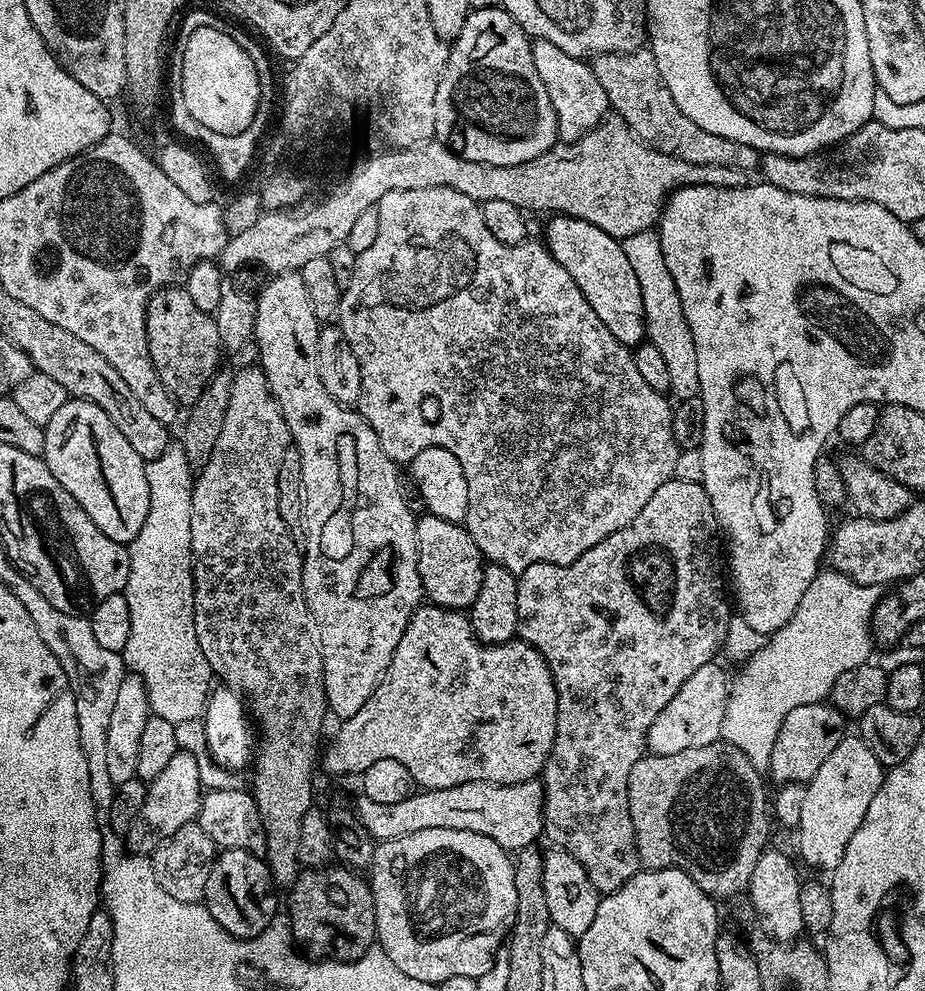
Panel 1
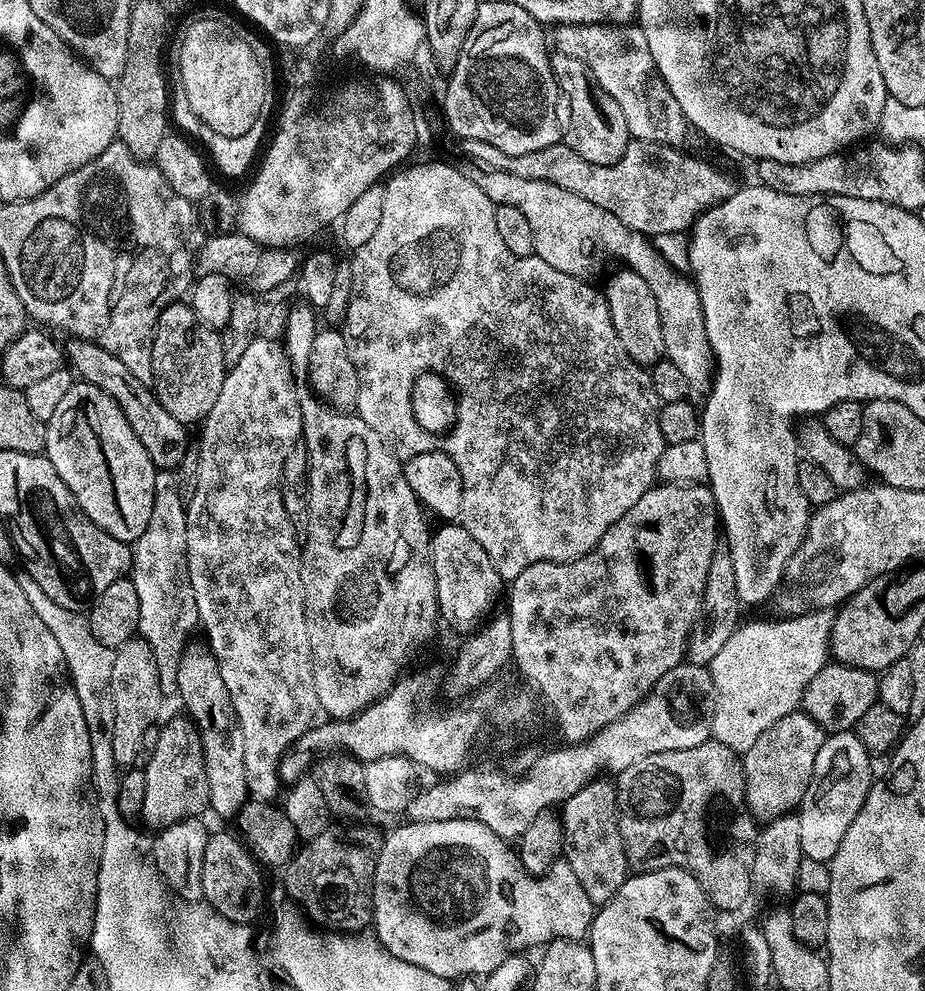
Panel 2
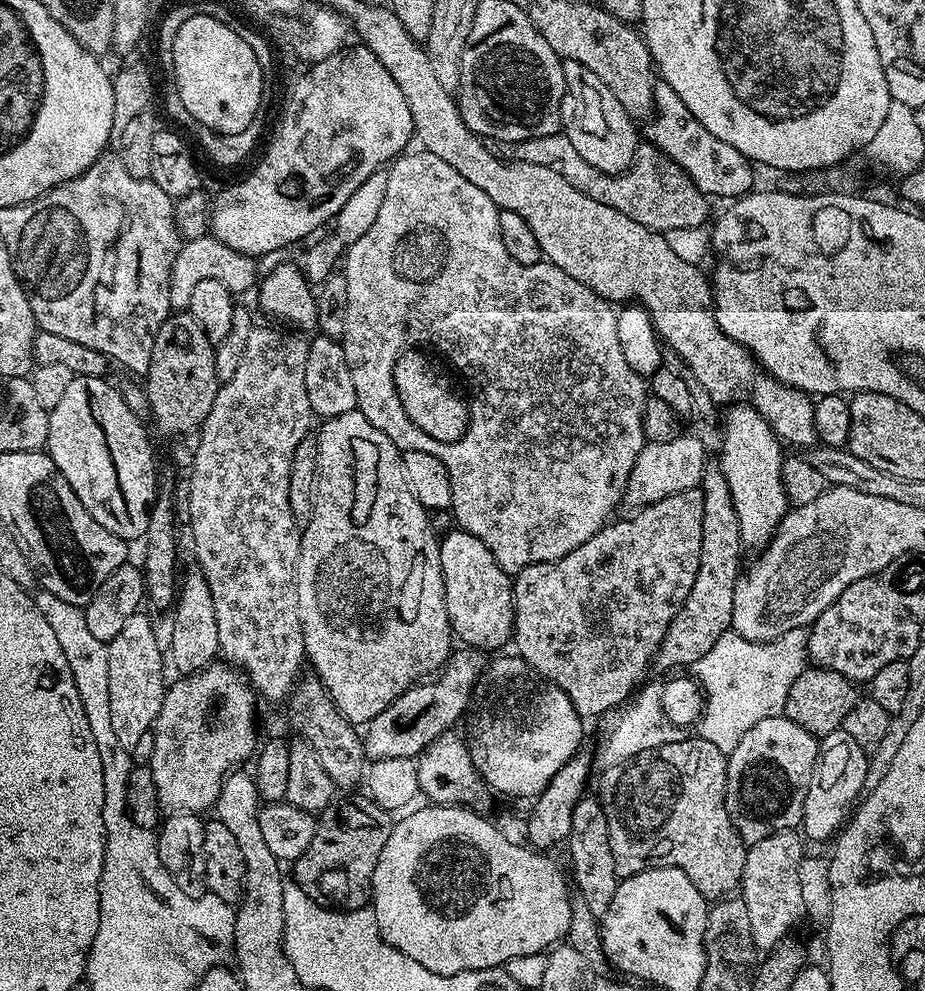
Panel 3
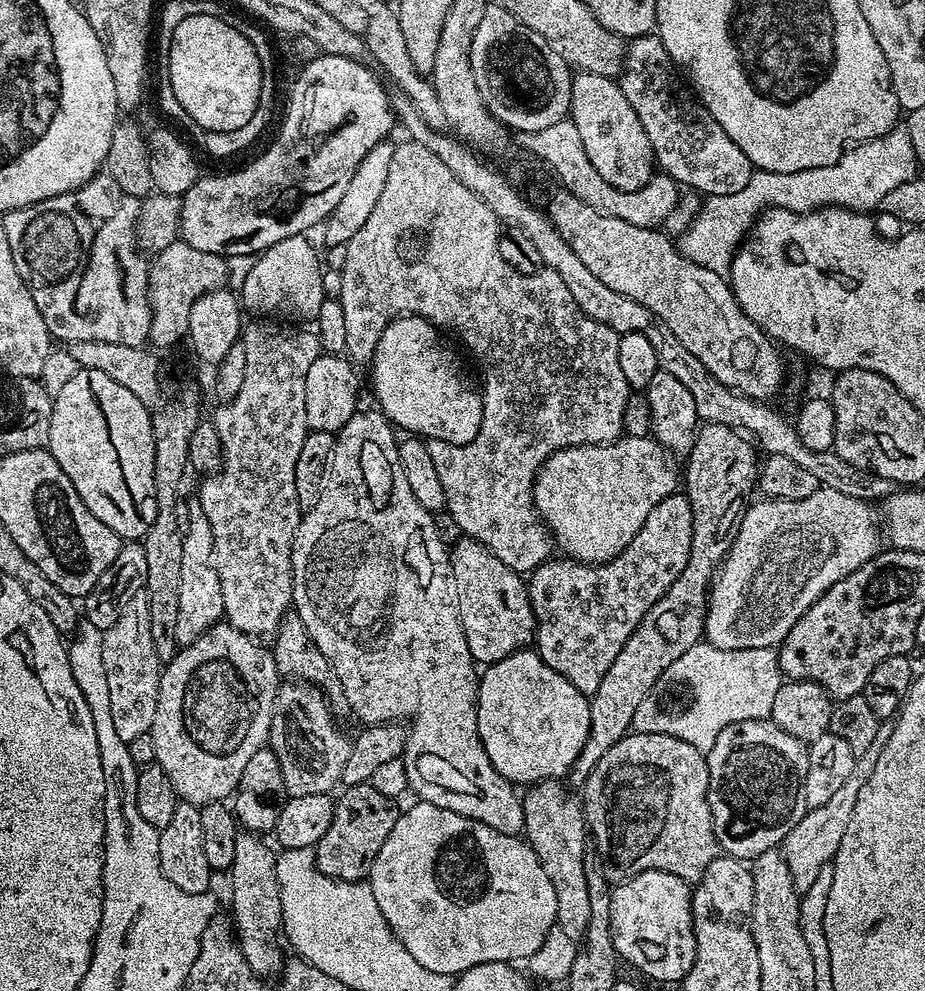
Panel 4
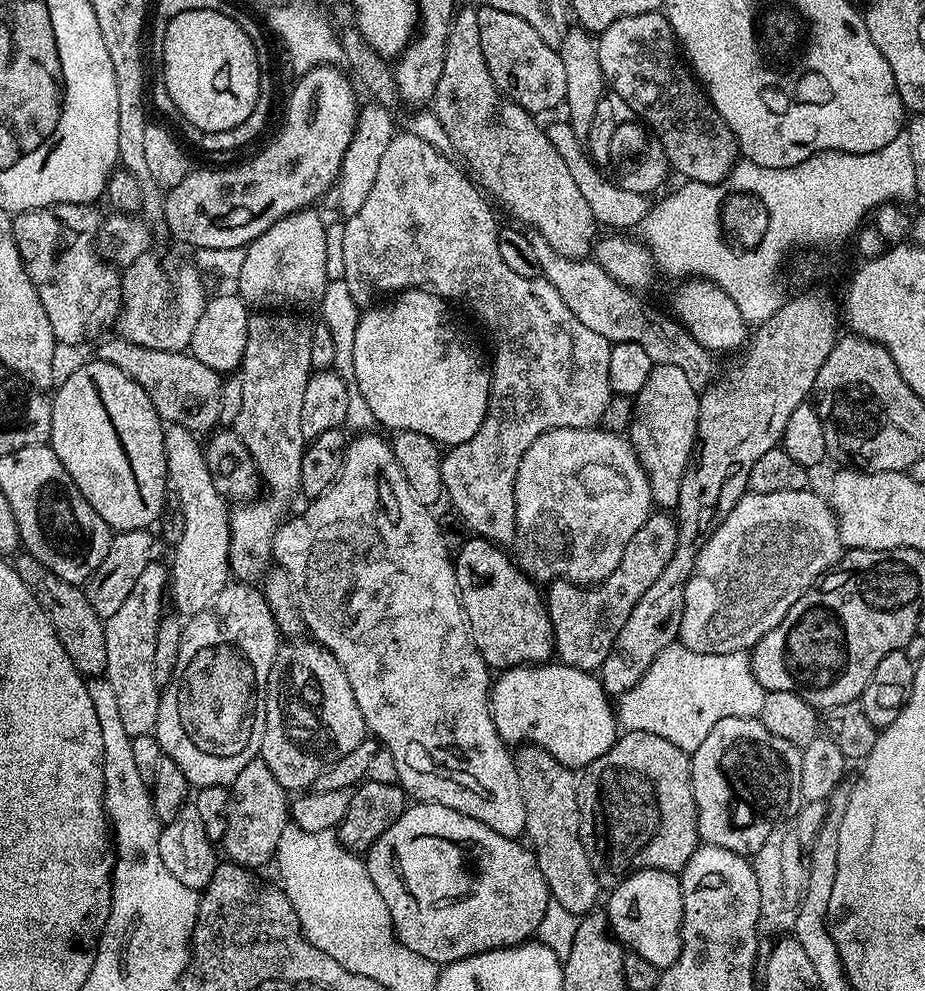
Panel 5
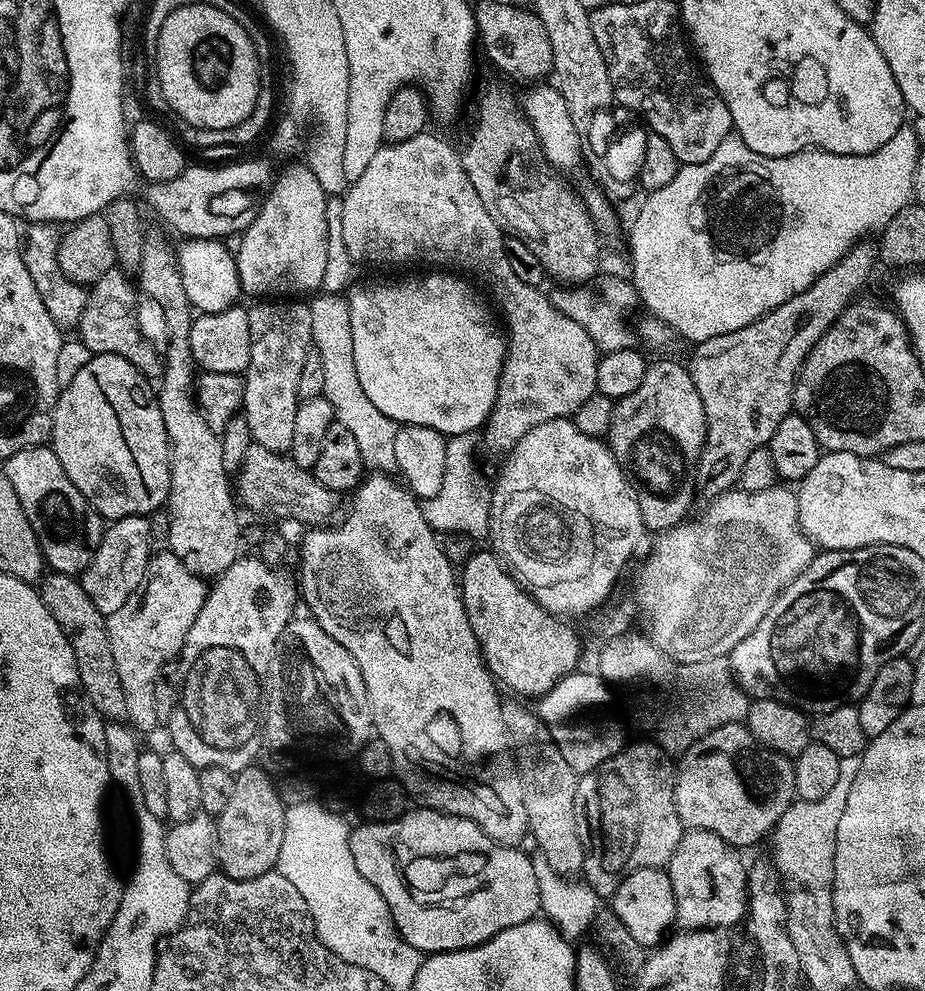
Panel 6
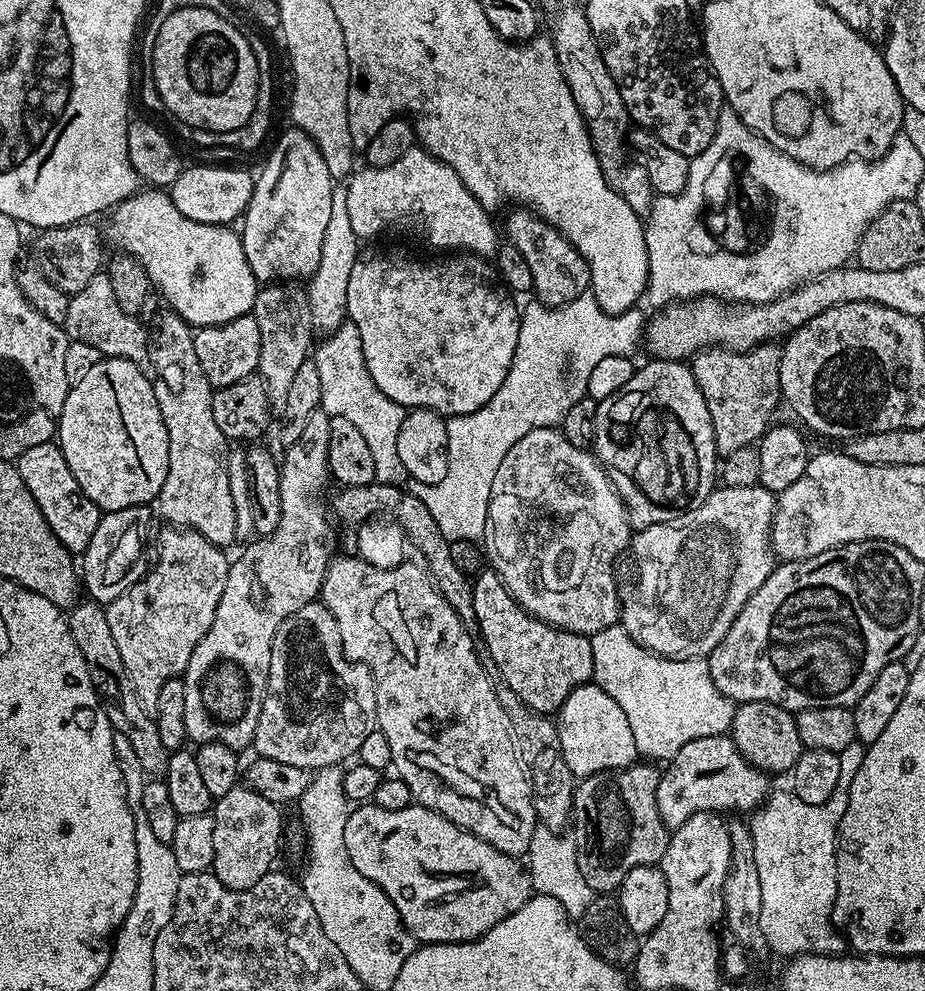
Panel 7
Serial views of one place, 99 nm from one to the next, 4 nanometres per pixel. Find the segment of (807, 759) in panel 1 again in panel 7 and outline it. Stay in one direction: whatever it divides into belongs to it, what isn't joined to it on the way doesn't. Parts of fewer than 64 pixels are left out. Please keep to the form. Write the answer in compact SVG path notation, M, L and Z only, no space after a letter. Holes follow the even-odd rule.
M731 735L694 738L694 742L686 742L686 746L682 746L682 750L678 750L676 757L667 761L666 767L661 771L656 791L658 814L662 814L662 822L670 830L682 826L682 822L686 822L686 818L699 812L729 814L728 812L740 811L751 814L768 799L770 795L768 780L770 780L769 773L752 767L732 741Z

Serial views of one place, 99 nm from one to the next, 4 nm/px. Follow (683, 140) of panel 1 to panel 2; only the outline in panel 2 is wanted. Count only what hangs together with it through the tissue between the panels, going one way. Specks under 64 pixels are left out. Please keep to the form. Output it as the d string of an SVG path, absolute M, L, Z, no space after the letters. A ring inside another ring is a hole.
M557 23L550 32L550 44L555 51L578 58L582 66L596 79L598 86L618 102L626 117L629 137L633 140L649 140L655 144L683 145L690 133L690 125L682 110L670 94L666 82L654 66L654 54L646 42L646 34L639 26L609 26L602 24Z

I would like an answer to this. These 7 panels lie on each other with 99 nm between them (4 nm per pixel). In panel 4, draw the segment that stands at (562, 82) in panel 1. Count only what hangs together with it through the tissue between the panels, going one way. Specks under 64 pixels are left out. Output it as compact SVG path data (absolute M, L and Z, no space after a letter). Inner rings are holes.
M583 70L577 71L572 78L570 119L574 122L574 126L578 126L578 135L582 138L582 146L586 150L586 158L590 158L590 166L594 166L594 170L598 170L598 174L602 174L602 178L606 182L610 182L610 186L618 186L618 190L638 190L648 184L649 178L654 175L654 157L652 147L650 146L650 138L646 138L646 130L642 130L642 122L638 122L638 114L634 114L630 102L626 102L626 94L621 90L619 83L613 77L599 76L593 72Z

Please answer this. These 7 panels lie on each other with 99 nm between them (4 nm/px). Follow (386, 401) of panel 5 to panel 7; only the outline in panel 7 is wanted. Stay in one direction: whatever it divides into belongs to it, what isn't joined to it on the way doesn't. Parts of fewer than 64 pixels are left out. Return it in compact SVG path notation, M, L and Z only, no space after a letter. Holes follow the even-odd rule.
M444 254L427 268L420 260L411 260L408 256L364 256L354 262L354 270L350 270L350 282L346 286L347 319L351 321L362 338L362 350L365 354L366 366L371 378L386 397L400 403L404 409L425 408L434 410L442 417L469 416L474 410L486 406L494 394L498 394L498 386L506 382L506 374L512 365L514 350L518 346L518 326L521 309L511 295L498 283L494 268L487 259L471 254Z

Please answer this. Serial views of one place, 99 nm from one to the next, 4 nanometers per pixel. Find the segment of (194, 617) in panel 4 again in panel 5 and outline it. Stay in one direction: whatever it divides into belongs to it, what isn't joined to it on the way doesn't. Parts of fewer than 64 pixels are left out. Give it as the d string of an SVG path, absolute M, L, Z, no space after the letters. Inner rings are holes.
M181 424L171 425L164 434L168 483L174 496L176 492L180 516L184 519L176 557L170 563L170 600L176 603L175 611L184 618L206 610L230 583L230 504L218 492L204 457L204 448L201 441L196 440L199 440L197 433L186 430Z

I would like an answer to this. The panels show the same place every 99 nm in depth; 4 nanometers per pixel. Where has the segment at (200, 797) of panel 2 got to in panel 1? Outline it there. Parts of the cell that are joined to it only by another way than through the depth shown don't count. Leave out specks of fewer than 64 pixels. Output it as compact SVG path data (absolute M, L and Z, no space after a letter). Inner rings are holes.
M177 750L170 762L162 766L162 774L148 784L146 802L142 802L142 810L138 810L138 818L130 822L130 830L126 834L127 851L138 856L155 852L162 842L171 838L174 830L182 830L182 826L199 817L201 795L199 762L190 753Z

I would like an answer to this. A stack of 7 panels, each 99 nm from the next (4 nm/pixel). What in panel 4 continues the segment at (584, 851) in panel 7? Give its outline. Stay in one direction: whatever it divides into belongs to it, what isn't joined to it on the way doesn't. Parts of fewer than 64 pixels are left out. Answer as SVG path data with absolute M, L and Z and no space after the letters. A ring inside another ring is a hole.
M629 731L628 735L621 738L618 742L614 742L614 746L610 746L610 750L606 750L606 754L602 754L602 758L598 758L598 766L594 766L594 770L590 770L590 774L586 778L586 782L582 786L584 798L582 797L582 809L584 813L584 823L587 824L587 831L590 833L591 841L596 842L596 852L598 863L604 872L604 877L608 879L608 883L615 886L623 884L625 880L634 878L643 872L665 872L666 874L674 874L678 878L687 880L689 885L696 885L702 878L702 874L710 866L710 862L714 862L718 855L718 845L716 843L716 835L714 834L714 826L712 825L712 815L710 814L710 802L708 801L708 783L710 782L710 774L708 773L708 758L703 752L699 752L694 746L690 746L690 742L682 742L682 738L674 738L670 734L662 734L661 732L637 732Z

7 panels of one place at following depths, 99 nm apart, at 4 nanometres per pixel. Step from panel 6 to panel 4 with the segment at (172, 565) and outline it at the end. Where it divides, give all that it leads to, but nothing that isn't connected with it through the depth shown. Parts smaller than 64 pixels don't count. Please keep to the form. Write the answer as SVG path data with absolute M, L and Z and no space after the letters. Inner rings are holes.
M143 594L130 597L122 614L118 614L118 622L114 622L114 626L110 626L104 632L102 663L106 666L106 682L110 689L110 715L114 721L114 727L118 738L130 744L136 738L151 733L154 710L158 710L158 686L162 671L162 665L154 646L154 638L150 638L150 614Z

